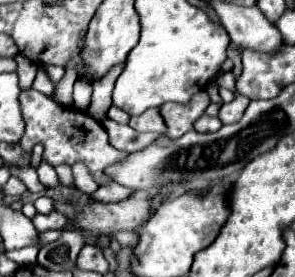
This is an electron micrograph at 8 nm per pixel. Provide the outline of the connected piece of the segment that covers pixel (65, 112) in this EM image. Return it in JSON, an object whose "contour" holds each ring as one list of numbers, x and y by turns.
{"contour":[[35,89,21,93,21,111,23,111,23,119,25,119,27,127,25,127,25,135,19,141,19,145,25,151,31,151,33,145,43,143,45,145,43,159,49,161,49,165,53,165,53,167,57,167,61,163,73,165,75,161,83,161,89,167,89,171,93,173,95,181,99,185,103,185,109,181,109,177,103,173,103,169,107,165,113,165,113,163,121,161,123,157,127,157,125,151,119,151,109,145,107,133,99,121,95,121,87,113,75,111,73,107,61,107,53,99,45,97,43,93,39,93]]}

